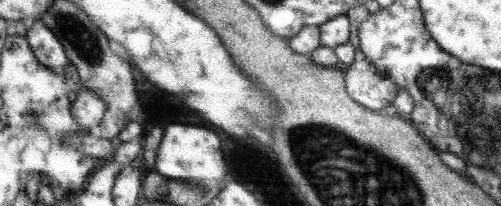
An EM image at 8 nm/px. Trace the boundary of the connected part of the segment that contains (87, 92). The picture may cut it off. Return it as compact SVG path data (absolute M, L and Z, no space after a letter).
M82 87L76 95L75 101L70 105L71 117L77 121L77 125L85 131L92 131L93 127L99 127L105 103L91 91L91 88Z

